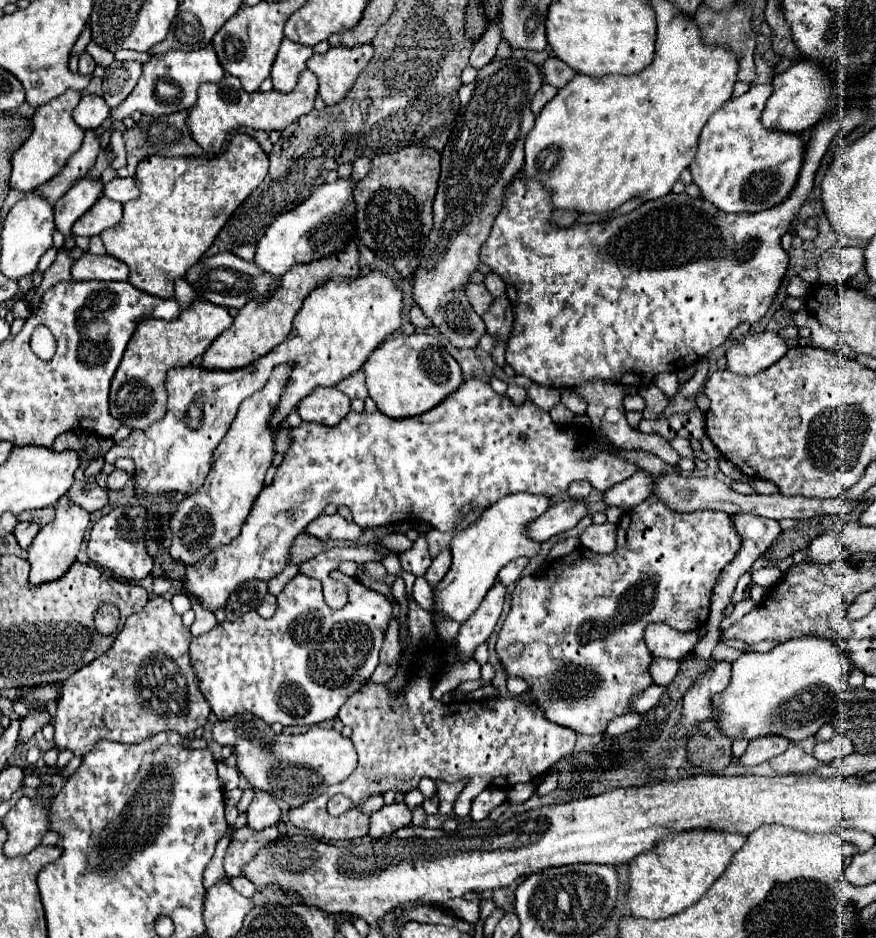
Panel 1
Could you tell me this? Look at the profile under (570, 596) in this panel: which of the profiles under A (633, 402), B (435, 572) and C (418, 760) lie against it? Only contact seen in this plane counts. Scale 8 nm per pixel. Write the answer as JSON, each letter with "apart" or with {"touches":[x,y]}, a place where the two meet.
{"A":"apart","B":"apart","C":{"touches":[551,721]}}

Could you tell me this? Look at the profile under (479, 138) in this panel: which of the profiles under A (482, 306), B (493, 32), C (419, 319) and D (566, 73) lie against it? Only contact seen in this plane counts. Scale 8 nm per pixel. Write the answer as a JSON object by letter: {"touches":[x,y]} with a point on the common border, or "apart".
{"A":{"touches":[470,302]},"B":{"touches":[486,64]},"C":{"touches":[425,314]},"D":{"touches":[543,74]}}

